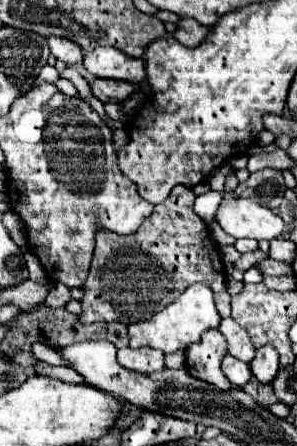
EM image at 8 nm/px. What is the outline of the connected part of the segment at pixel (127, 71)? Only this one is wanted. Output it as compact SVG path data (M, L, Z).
M96 48L84 56L84 68L96 78L114 78L138 84L144 72L144 60L134 60L116 48Z

